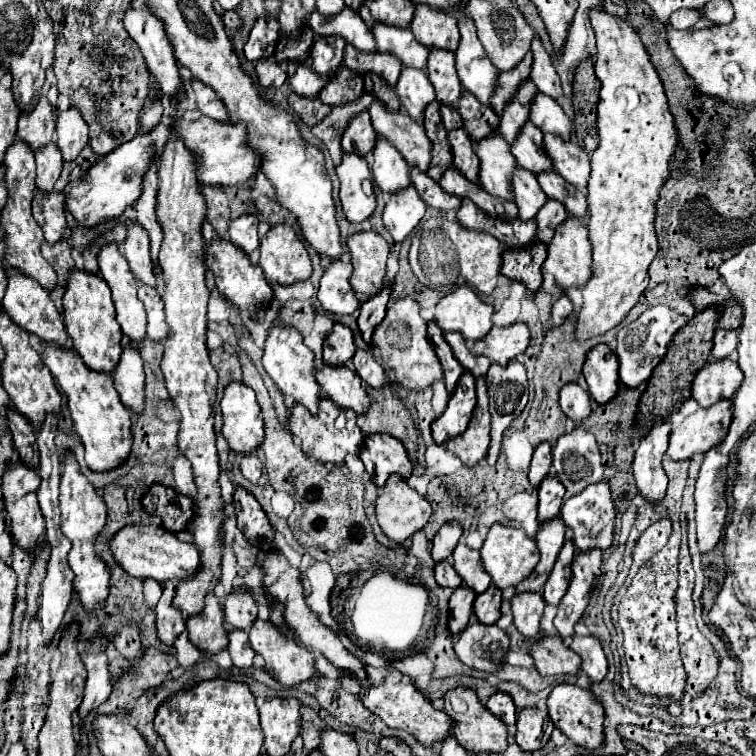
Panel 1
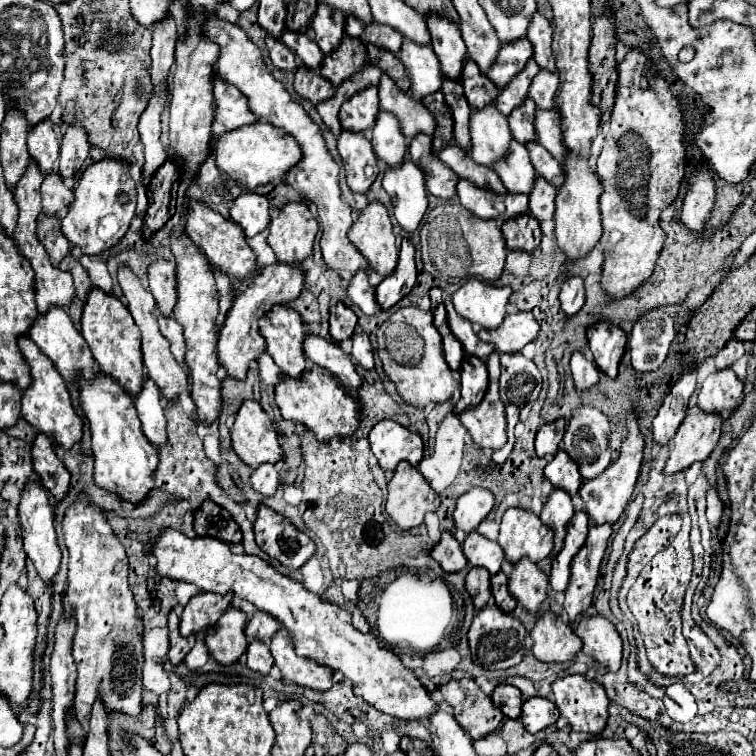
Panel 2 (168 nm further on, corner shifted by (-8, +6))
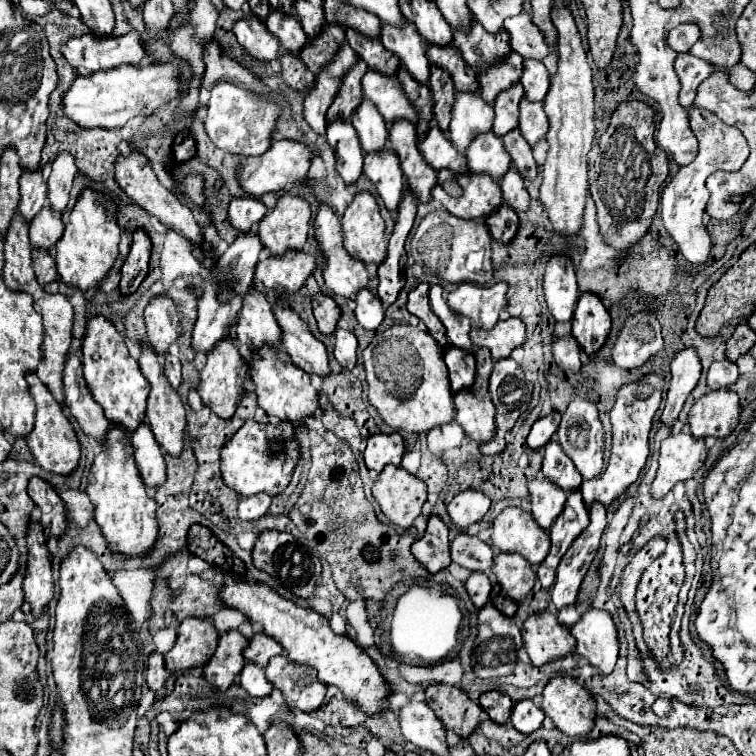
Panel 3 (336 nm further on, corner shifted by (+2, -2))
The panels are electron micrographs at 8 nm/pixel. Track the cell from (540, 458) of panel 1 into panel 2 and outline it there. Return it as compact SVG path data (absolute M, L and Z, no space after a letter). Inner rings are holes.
M565 420L545 424L537 432L537 440L535 440L537 456L539 458L551 458L551 456L555 456L557 450L559 450L559 442L563 440L563 434L565 434Z

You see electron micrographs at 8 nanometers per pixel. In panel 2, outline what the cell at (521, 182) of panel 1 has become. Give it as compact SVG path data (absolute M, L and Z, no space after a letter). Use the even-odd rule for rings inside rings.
M511 142L511 150L507 154L507 158L503 162L499 162L499 166L495 166L495 172L499 174L499 178L503 180L503 184L507 186L509 192L513 194L531 194L531 186L535 184L535 170L531 166L529 160L529 152L523 144L519 142Z

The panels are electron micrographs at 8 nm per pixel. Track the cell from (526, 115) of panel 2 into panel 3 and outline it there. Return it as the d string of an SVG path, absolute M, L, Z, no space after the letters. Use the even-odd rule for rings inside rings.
M521 82L513 84L511 88L503 90L497 100L493 102L495 108L495 120L493 120L493 132L497 136L507 134L509 130L517 128L517 118L519 118L519 100L523 96L523 86Z

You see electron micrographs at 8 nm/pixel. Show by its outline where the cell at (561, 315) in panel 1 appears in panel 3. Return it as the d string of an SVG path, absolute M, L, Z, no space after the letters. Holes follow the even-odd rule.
M561 254L549 258L543 274L543 294L549 312L557 322L569 322L579 298L573 260Z

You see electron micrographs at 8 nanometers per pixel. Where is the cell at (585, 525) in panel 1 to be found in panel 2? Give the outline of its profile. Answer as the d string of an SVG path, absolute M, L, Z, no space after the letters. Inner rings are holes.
M631 414L629 416L629 436L621 446L621 458L613 466L609 466L603 474L599 474L593 480L583 482L583 486L579 488L579 496L583 498L585 512L589 514L591 524L597 524L597 526L599 524L615 524L619 520L619 516L623 514L623 508L627 506L627 502L629 502L629 498L633 494L633 488L635 488L635 482L637 482L637 476L639 476L641 458L643 458L643 446L645 446L643 434L637 428L635 414Z

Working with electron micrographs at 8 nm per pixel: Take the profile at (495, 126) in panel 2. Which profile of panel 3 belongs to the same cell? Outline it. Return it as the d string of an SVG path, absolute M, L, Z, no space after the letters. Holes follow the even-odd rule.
M479 90L455 92L447 136L457 146L457 150L461 150L461 154L467 150L469 142L479 132L491 130L491 124L493 124L493 106L481 98Z

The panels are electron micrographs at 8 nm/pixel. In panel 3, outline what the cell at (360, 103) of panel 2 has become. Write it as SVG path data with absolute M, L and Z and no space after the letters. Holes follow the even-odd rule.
M363 60L355 62L351 70L347 70L341 78L341 88L337 96L333 98L333 104L327 110L327 118L343 118L349 120L353 110L361 104L363 94L361 94L361 78L365 74L367 64Z

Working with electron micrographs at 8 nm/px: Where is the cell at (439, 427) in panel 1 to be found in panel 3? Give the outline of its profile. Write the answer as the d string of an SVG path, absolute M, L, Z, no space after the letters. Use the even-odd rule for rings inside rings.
M447 346L445 350L445 364L449 368L449 378L451 378L451 388L453 392L469 388L475 378L475 356L473 352Z

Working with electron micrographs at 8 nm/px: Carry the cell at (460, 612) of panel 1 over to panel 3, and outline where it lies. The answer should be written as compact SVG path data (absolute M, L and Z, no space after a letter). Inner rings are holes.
M473 572L467 582L465 588L473 600L473 604L477 608L483 608L489 602L489 594L491 594L491 580L485 572Z

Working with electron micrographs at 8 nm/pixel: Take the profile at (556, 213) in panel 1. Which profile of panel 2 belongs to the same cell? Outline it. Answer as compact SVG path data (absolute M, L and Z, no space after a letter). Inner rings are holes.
M537 176L533 194L529 196L531 216L537 218L539 222L551 220L555 216L555 198L557 198L557 188Z

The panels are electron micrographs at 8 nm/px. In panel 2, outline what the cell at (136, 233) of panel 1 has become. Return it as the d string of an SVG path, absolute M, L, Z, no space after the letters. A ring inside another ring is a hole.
M157 258L155 262L149 264L147 278L149 278L149 290L157 302L157 308L161 310L161 314L171 316L173 306L177 302L175 264L165 258Z

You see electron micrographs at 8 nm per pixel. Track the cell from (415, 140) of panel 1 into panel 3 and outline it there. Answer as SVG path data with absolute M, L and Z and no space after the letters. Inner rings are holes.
M367 68L361 84L363 96L377 106L385 122L393 122L393 118L409 118L409 122L417 122L413 104L409 102L409 98L405 98L403 88L397 86L399 82L395 76Z

